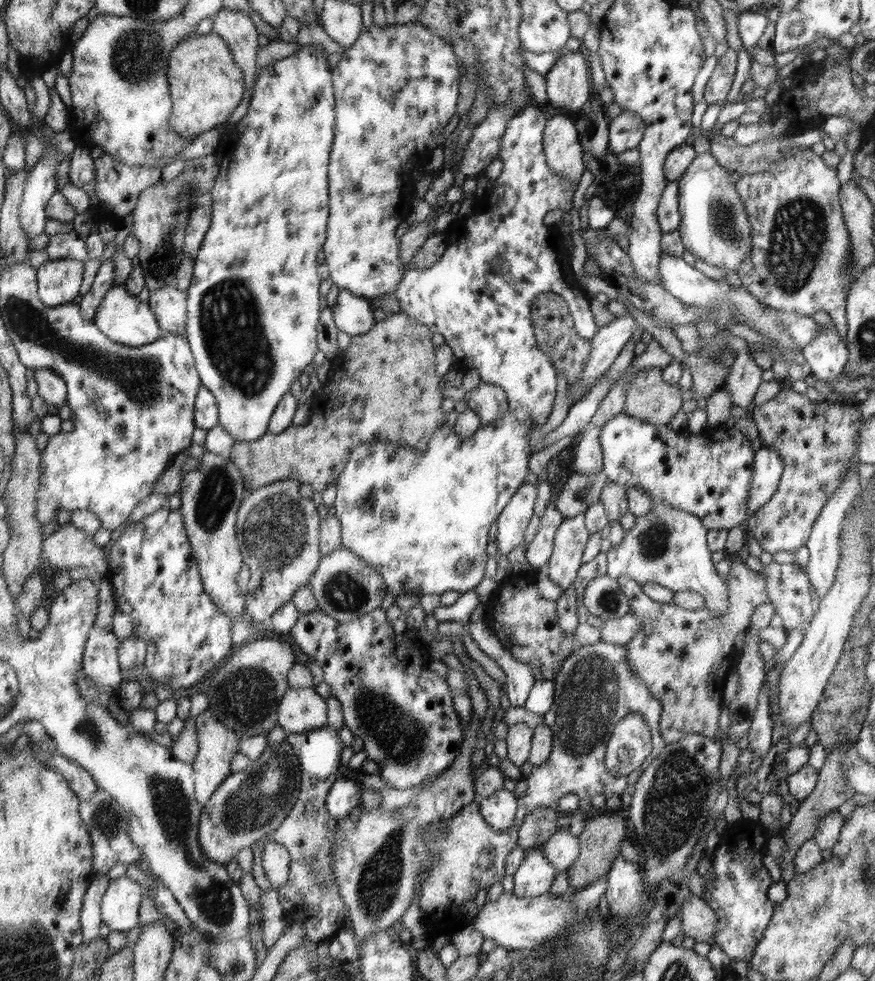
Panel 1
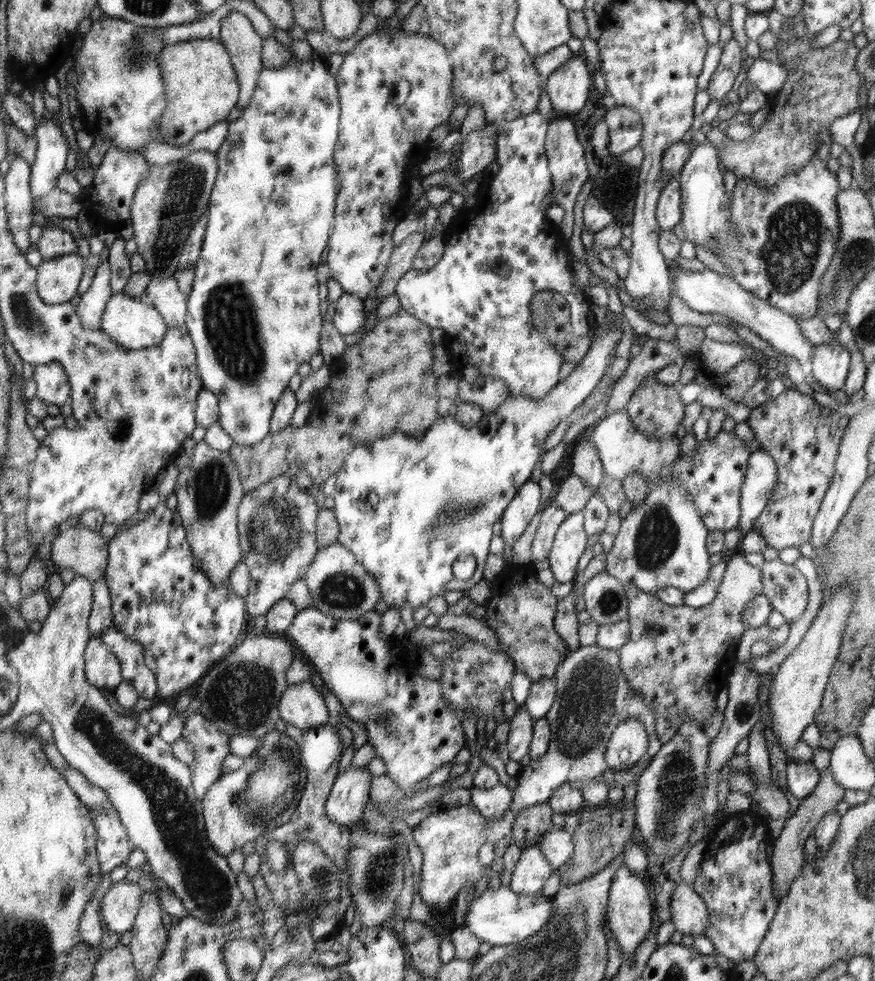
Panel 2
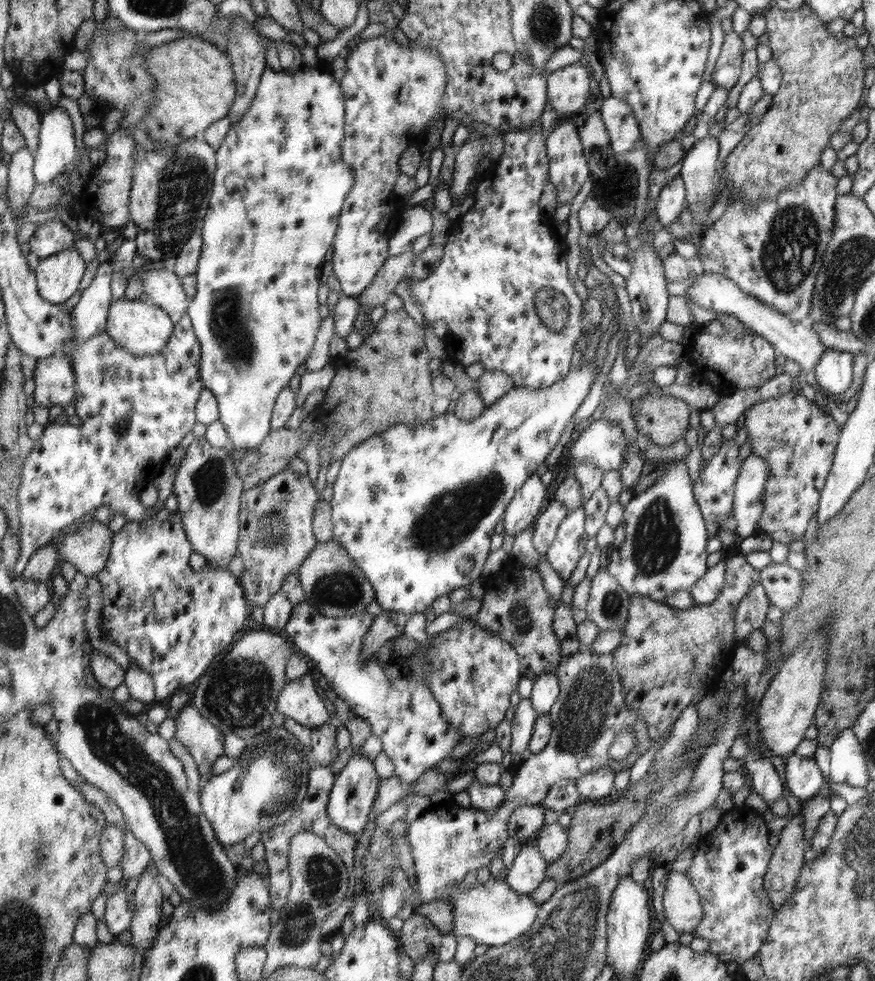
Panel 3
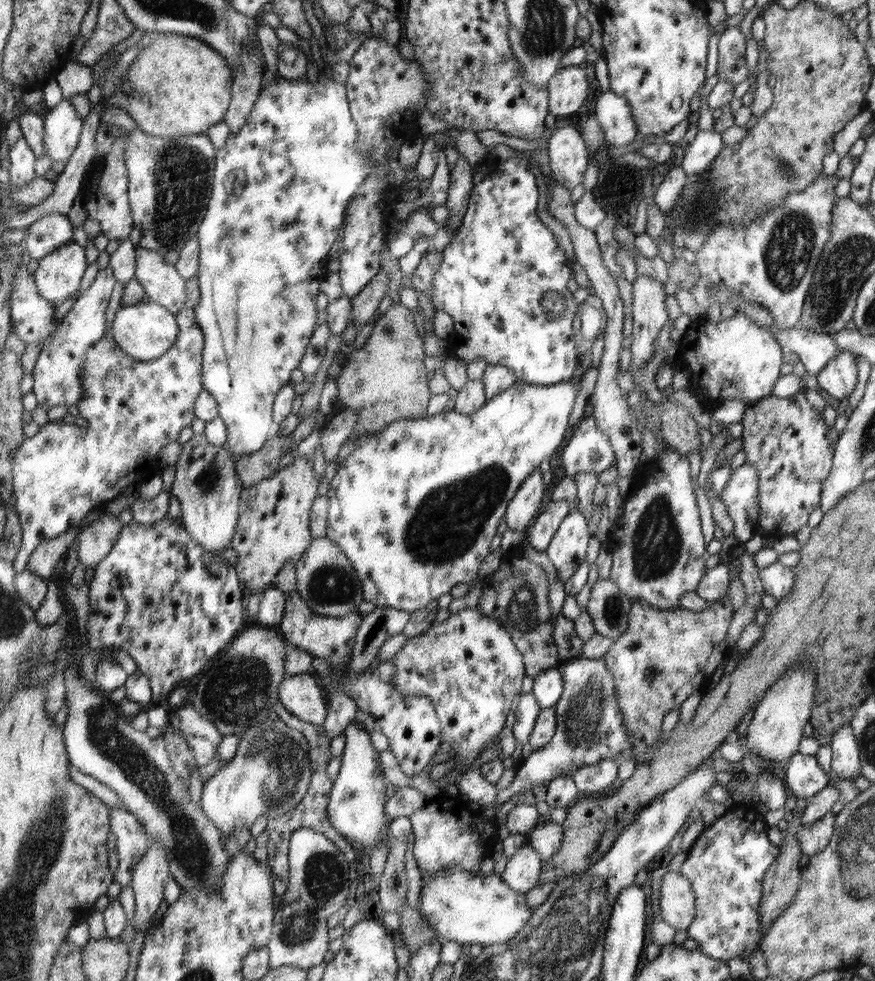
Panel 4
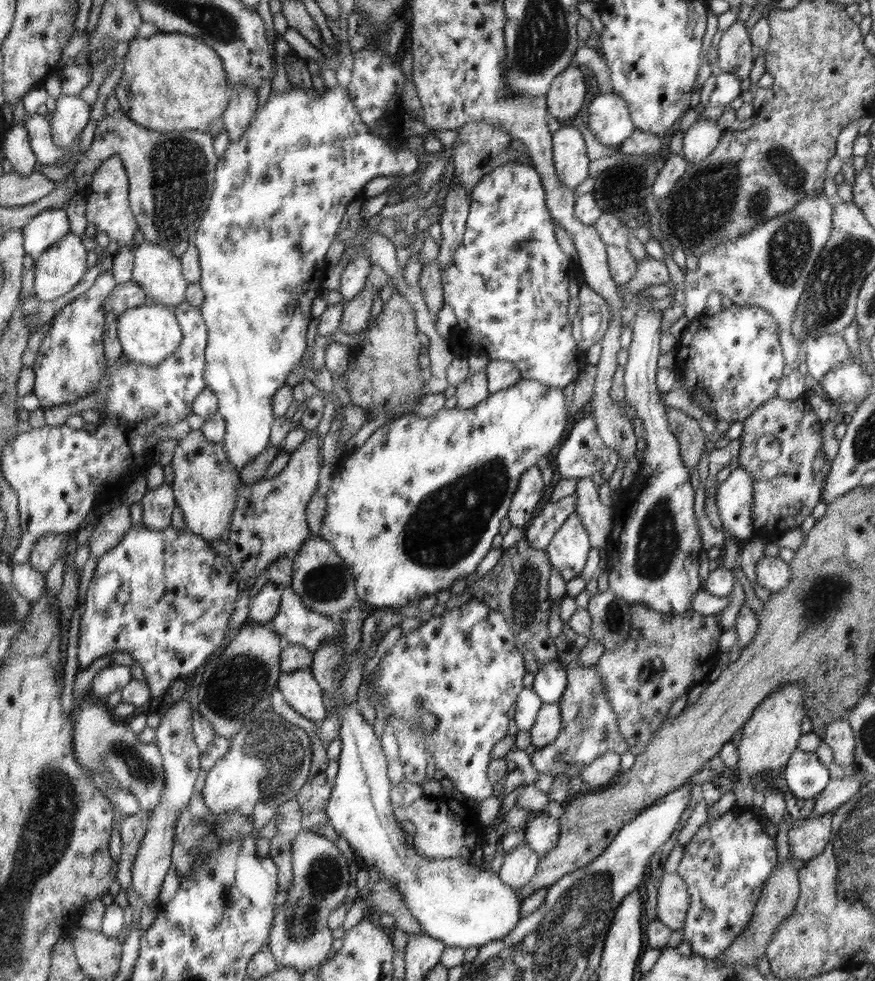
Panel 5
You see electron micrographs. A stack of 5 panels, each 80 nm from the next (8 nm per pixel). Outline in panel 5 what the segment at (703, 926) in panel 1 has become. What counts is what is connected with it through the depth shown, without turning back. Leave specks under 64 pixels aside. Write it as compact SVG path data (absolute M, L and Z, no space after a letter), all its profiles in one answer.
M664 873L657 888L656 917L672 930L681 930L690 906L690 893L677 873Z

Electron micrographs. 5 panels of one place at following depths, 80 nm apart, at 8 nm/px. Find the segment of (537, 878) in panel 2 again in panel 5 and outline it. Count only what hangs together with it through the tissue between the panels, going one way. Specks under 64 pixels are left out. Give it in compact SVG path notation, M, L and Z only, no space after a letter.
M521 842L511 852L506 853L498 876L500 880L504 881L504 884L520 890L531 882L538 868L538 853L531 845Z

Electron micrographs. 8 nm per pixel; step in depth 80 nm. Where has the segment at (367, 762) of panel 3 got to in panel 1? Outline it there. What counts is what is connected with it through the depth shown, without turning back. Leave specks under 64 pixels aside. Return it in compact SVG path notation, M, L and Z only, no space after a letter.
M340 776L328 789L326 810L337 820L346 819L356 807L360 807L360 786L354 776Z

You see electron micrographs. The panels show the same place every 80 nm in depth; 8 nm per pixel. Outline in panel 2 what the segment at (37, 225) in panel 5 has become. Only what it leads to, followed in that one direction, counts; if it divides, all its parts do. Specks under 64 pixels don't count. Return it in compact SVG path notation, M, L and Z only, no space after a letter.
M44 226L37 246L35 249L41 252L44 261L79 252L74 235L58 227Z

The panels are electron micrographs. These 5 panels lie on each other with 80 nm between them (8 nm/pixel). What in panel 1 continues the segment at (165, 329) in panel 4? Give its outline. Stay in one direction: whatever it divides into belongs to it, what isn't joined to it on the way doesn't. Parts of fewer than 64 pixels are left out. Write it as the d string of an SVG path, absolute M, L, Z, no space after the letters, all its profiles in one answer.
M116 285L107 292L106 298L99 304L93 322L113 341L133 347L144 346L158 340L164 335L155 311L146 302L141 302L136 294L130 293L124 285Z

